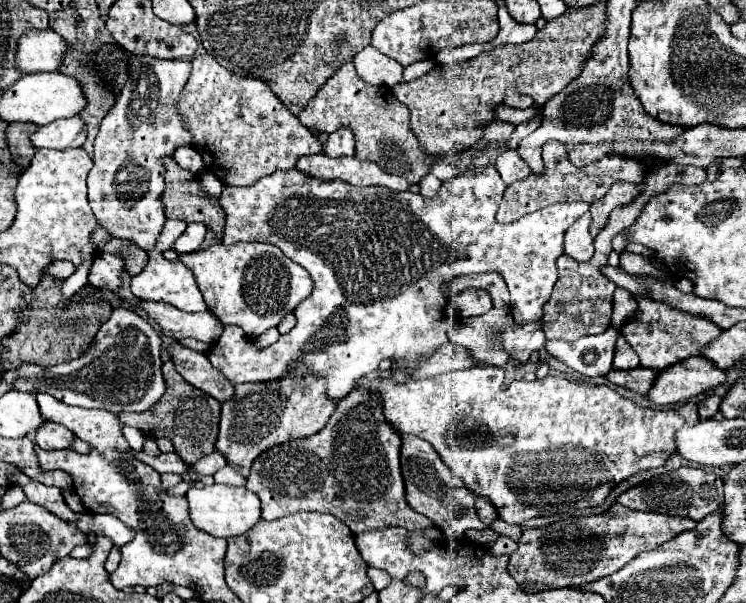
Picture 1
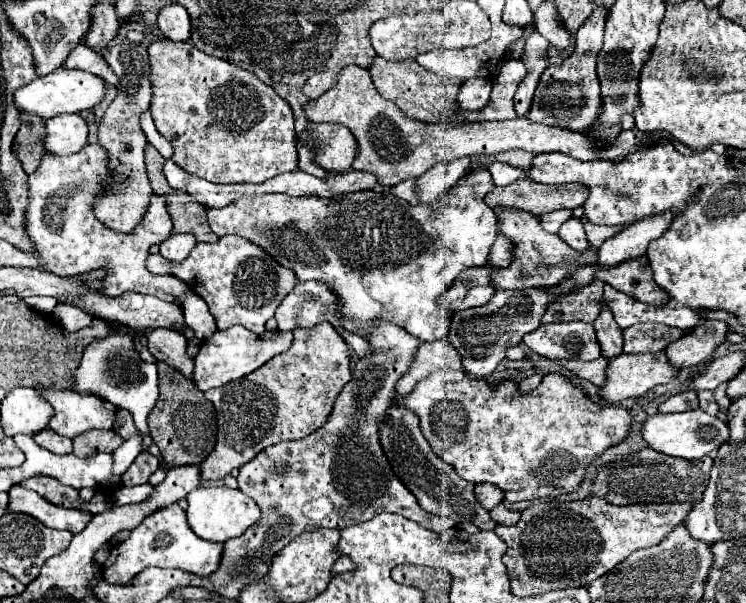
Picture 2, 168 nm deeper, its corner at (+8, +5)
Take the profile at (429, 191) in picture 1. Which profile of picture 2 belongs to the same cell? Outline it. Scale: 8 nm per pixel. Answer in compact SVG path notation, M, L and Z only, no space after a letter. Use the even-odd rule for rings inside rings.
M405 180L405 182L397 184L397 186L393 186L389 192L391 192L393 196L409 202L409 204L419 204L419 198L417 198L417 194L415 194L415 180Z

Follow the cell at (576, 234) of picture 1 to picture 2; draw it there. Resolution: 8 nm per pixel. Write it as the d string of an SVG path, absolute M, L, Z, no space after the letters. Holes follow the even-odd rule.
M569 218L561 228L559 228L559 238L571 246L573 250L587 250L589 248L589 242L587 242L587 236L585 236L585 230L583 230L583 222L577 220L577 218Z

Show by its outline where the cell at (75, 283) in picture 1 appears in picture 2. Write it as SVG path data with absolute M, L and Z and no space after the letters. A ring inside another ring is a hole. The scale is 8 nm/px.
M47 296L23 298L21 302L25 302L27 306L31 306L33 310L39 310L39 312L53 312L53 308L57 306L57 300L55 300L55 298L47 298Z

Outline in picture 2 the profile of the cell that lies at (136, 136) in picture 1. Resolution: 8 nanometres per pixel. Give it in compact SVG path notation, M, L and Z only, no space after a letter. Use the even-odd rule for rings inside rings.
M123 42L103 50L105 62L119 76L117 98L109 104L103 122L99 124L99 144L109 152L109 168L117 178L117 186L107 188L107 194L95 204L95 216L111 230L131 232L143 218L153 190L145 172L145 134L139 126L139 116L151 104L151 84L149 84L149 56L147 46Z

